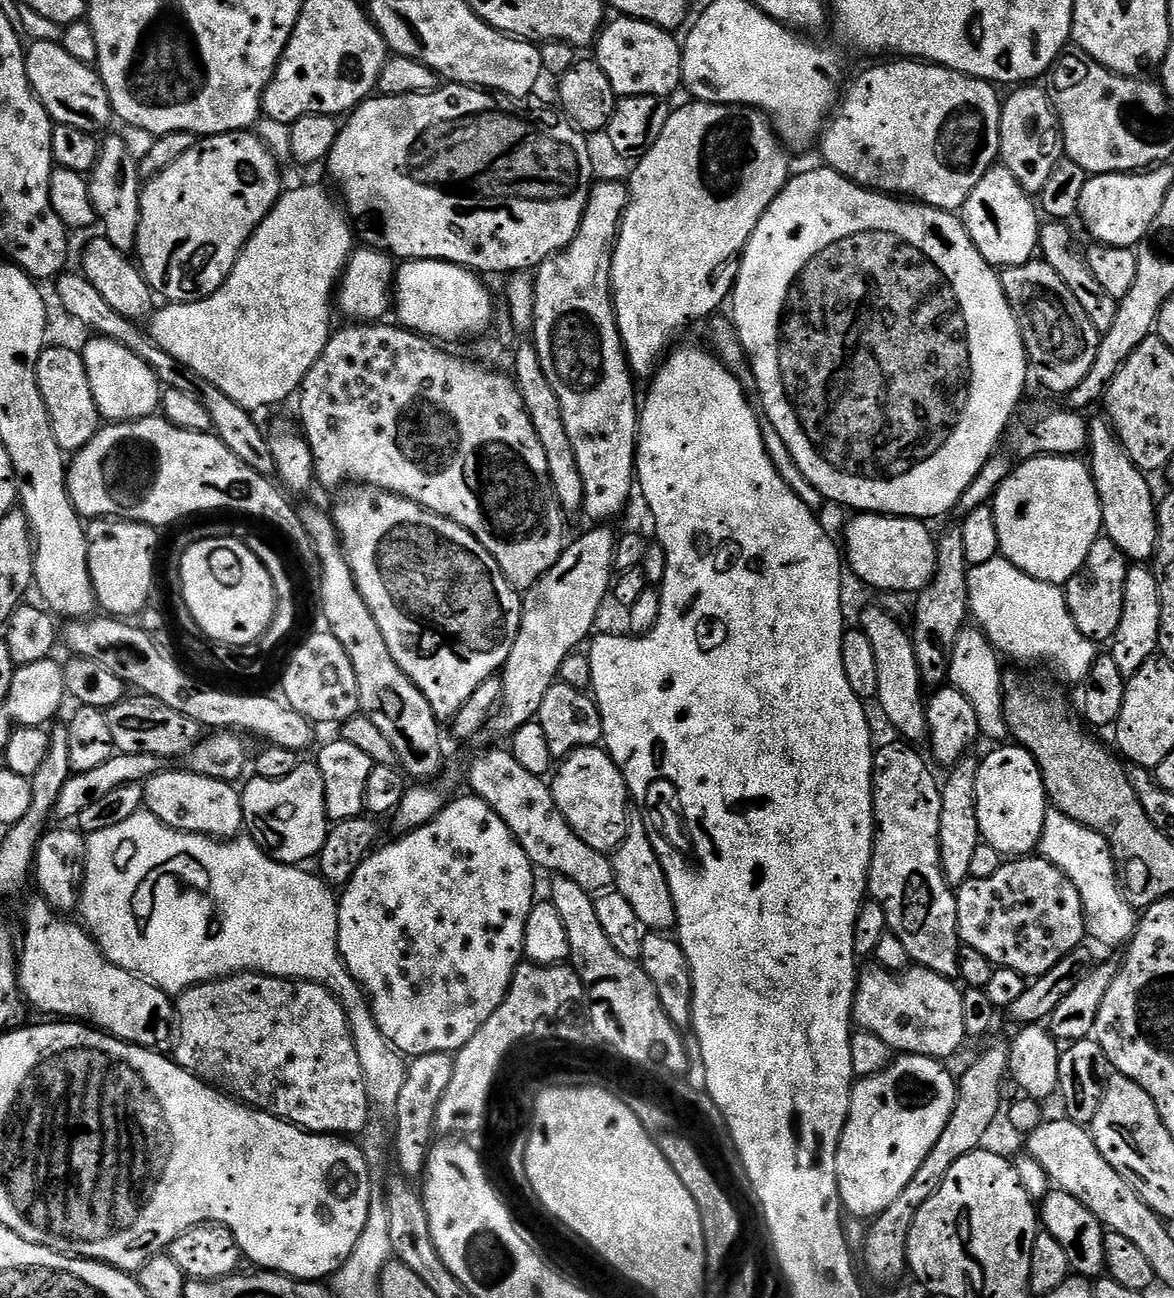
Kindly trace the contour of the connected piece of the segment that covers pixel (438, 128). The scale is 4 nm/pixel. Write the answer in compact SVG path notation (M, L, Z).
M451 82L445 83L435 92L419 92L409 96L376 94L359 104L343 121L338 138L334 142L334 150L327 158L326 169L328 168L329 174L332 175L333 182L340 187L339 195L349 217L376 216L377 222L380 223L379 247L387 250L393 257L396 255L397 261L445 260L451 264L461 264L463 268L471 268L477 274L520 274L525 270L535 269L543 260L568 247L582 222L582 214L586 210L586 202L594 183L592 152L588 149L589 137L569 123L563 115L555 116L552 112L535 112L532 108L520 107L524 106L483 88Z

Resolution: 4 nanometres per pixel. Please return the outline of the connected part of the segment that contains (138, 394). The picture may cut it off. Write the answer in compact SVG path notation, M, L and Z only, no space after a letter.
M96 336L82 348L82 355L86 362L86 378L90 378L94 402L105 421L138 420L153 415L159 409L162 385L156 377L156 369L138 358L138 354L134 354L117 340Z

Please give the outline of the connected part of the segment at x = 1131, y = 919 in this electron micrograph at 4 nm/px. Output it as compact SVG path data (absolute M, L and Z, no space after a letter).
M1050 810L1044 819L1038 852L1043 859L1049 860L1054 866L1058 866L1058 870L1062 870L1066 874L1066 878L1070 878L1070 882L1074 882L1084 907L1085 933L1091 939L1093 936L1098 943L1105 944L1108 948L1116 948L1119 944L1121 946L1127 945L1131 941L1133 934L1136 933L1138 912L1137 909L1128 905L1128 900L1123 894L1122 885L1116 871L1116 864L1112 861L1112 851L1106 842L1106 838L1102 834L1098 834L1078 822L1074 822L1074 818L1066 818L1066 814Z

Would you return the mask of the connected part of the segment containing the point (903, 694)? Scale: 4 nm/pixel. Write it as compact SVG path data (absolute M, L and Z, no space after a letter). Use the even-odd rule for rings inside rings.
M872 604L860 612L858 628L869 638L874 650L874 661L878 670L875 703L880 703L880 712L888 719L888 724L897 732L897 737L908 742L924 740L928 735L928 709L926 692L922 687L922 673L918 658L914 654L912 638L907 627L904 628L884 608Z

